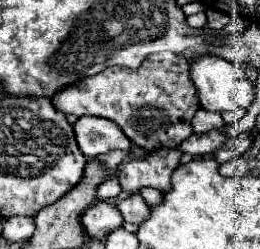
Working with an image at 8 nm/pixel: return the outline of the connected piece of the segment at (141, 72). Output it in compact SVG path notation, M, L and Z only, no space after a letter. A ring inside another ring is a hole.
M157 52L153 56L147 56L145 62L141 64L141 68L137 68L137 70L105 68L97 76L87 76L81 82L77 80L77 84L73 84L73 88L65 88L65 92L57 92L57 96L53 96L51 102L63 114L99 116L99 118L107 118L107 120L115 122L121 130L125 130L123 134L129 136L129 140L133 144L137 144L145 150L153 150L159 146L177 148L181 142L185 142L193 134L191 120L199 108L197 90L189 80L189 60L185 60L185 56L177 56L173 52Z

